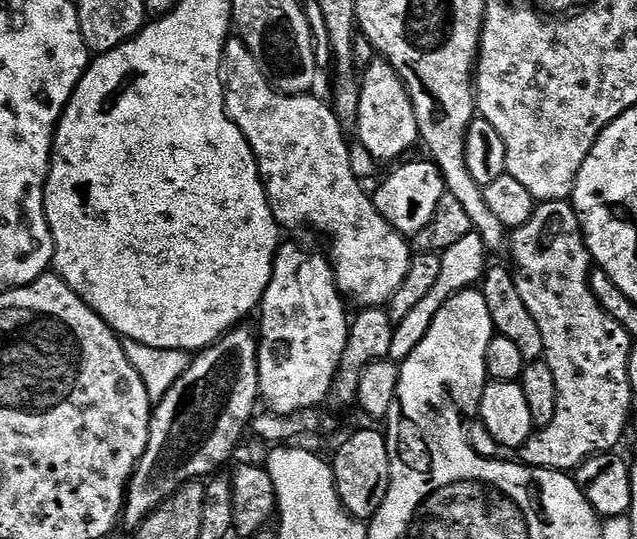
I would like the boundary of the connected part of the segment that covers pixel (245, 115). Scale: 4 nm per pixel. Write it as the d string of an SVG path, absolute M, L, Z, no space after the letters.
M229 37L226 48L224 49L224 103L226 104L226 112L230 116L230 120L234 120L234 124L246 136L246 140L250 144L250 148L256 157L256 163L260 169L260 179L264 181L264 191L268 194L268 203L272 209L272 214L276 218L276 222L285 231L296 230L299 226L313 226L316 230L328 234L328 250L327 257L330 259L332 268L336 272L336 287L339 288L341 295L345 299L357 302L357 307L367 308L369 306L387 307L389 300L394 296L394 292L398 292L398 288L402 288L402 280L406 280L406 272L410 268L410 260L413 251L410 249L410 242L403 234L399 234L386 219L380 215L375 201L366 191L360 187L360 182L356 179L356 170L352 167L352 154L348 151L348 142L346 131L340 125L340 120L336 116L335 110L327 101L324 102L320 98L312 98L311 93L307 94L282 94L275 85L268 83L268 78L264 75L264 70L260 67L261 59L257 55L252 54L250 48L244 43L240 37Z

